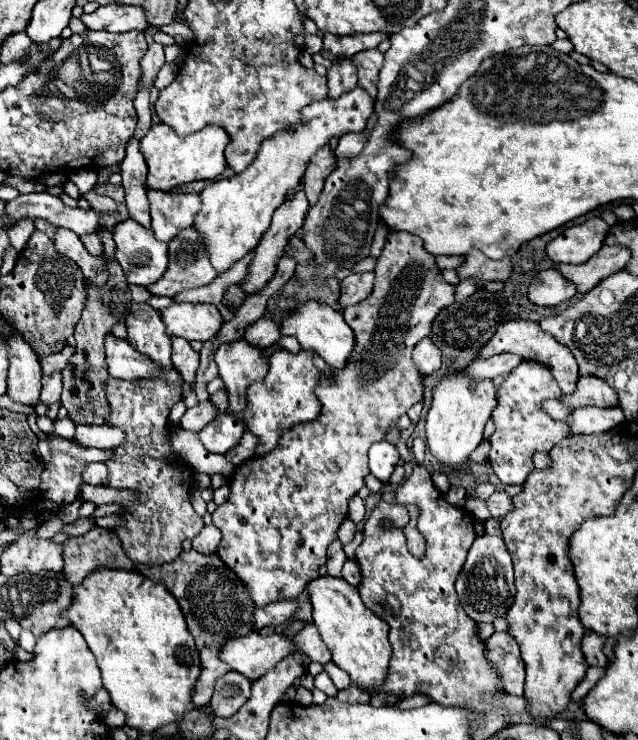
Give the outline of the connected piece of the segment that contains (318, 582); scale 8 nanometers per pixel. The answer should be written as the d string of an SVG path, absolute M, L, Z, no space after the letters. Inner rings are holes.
M315 578L309 582L309 596L313 604L313 620L333 654L333 662L351 676L353 686L361 690L381 688L389 676L389 660L393 654L389 644L389 624L365 608L359 590L343 578Z

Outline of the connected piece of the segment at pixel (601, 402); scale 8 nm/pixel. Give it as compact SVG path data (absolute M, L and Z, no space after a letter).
M581 376L577 382L577 390L571 396L561 396L559 402L563 402L569 408L583 408L583 406L609 408L619 404L615 388L611 388L599 376Z

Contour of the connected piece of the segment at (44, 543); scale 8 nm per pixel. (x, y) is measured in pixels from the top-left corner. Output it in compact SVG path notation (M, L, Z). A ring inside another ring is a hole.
M25 530L1 556L1 572L15 576L19 572L63 570L63 544L49 538L37 538L37 530Z

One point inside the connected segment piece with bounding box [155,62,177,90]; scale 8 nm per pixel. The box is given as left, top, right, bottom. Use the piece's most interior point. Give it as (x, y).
(169, 71)

